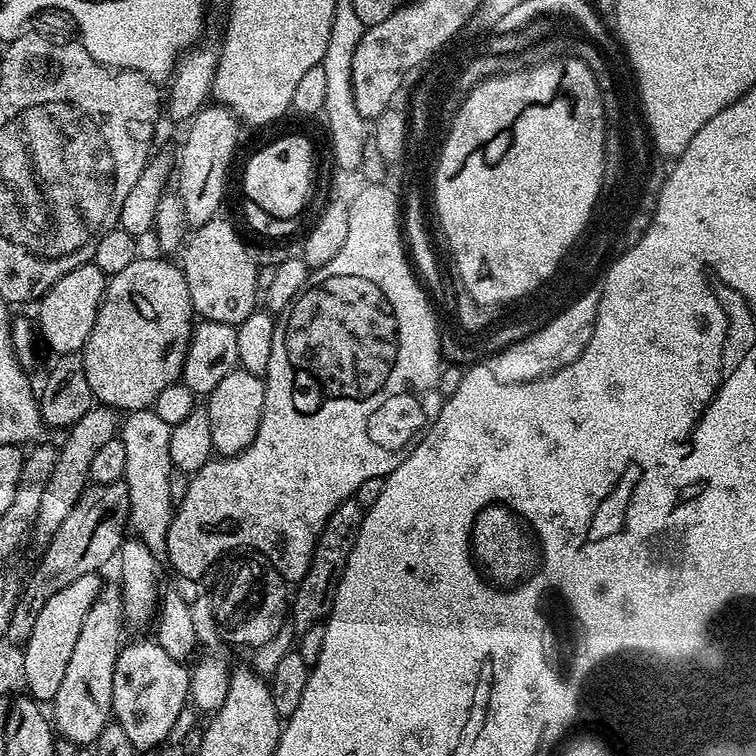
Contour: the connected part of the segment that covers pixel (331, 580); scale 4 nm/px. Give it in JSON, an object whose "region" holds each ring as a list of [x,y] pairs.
{"region":[[[353,498],[343,500],[334,510],[334,514],[330,514],[314,546],[314,554],[310,558],[310,570],[306,570],[306,574],[295,585],[294,595],[290,600],[290,623],[297,633],[303,634],[306,629],[321,623],[331,614],[338,582],[342,582],[342,574],[346,570],[350,550],[354,550],[354,542],[358,538],[358,530],[364,521],[365,511],[365,508]]]}

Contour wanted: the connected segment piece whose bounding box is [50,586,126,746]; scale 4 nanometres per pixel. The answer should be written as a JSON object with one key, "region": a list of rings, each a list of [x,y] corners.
{"region":[[[101,587],[94,606],[90,606],[82,621],[82,630],[78,630],[78,642],[70,666],[66,666],[62,686],[58,686],[58,694],[50,701],[50,719],[55,731],[77,746],[95,745],[98,734],[102,734],[112,716],[114,666],[122,647],[120,634],[126,630],[123,597],[119,587]]]}

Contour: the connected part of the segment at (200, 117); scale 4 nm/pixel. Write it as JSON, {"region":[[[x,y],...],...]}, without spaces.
{"region":[[[205,106],[196,113],[194,119],[187,125],[188,137],[180,148],[178,156],[178,171],[174,176],[177,184],[178,195],[184,207],[184,218],[189,225],[199,226],[217,215],[220,203],[224,200],[224,183],[228,180],[228,167],[232,164],[232,155],[236,152],[236,143],[240,140],[240,128],[235,116],[223,106]]]}

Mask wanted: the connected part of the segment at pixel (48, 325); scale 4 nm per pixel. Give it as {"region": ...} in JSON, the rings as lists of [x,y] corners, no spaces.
{"region":[[[89,262],[70,270],[70,274],[62,274],[62,278],[58,278],[58,282],[54,282],[54,286],[50,286],[50,290],[46,290],[46,294],[40,297],[38,336],[53,348],[53,353],[76,354],[83,349],[86,338],[90,338],[90,330],[94,330],[94,318],[98,318],[108,282],[109,277],[98,270],[96,264]]]}

